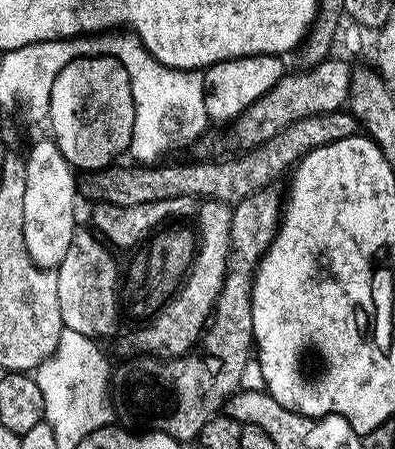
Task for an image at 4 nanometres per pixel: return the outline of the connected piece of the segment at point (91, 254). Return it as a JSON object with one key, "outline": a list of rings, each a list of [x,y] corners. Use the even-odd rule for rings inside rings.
{"outline":[[[76,230],[69,245],[69,253],[65,253],[55,275],[64,328],[73,333],[85,333],[85,337],[99,341],[102,340],[102,335],[111,335],[115,331],[117,279],[115,283],[115,263],[110,255],[112,252],[88,231]]]}

